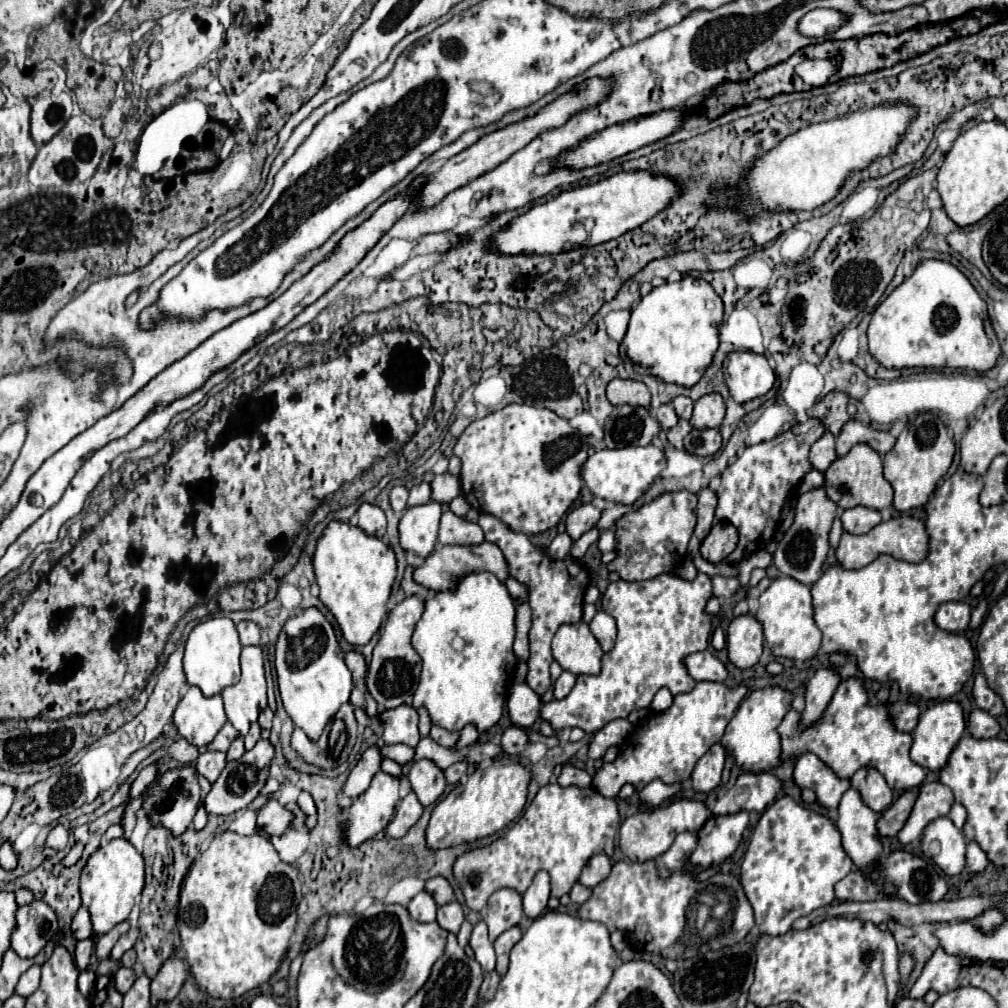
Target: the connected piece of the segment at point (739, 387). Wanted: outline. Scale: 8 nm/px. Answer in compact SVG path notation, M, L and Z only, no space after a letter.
M732 351L726 355L724 381L734 401L750 401L768 393L776 381L776 373L770 367L766 355L752 351Z

